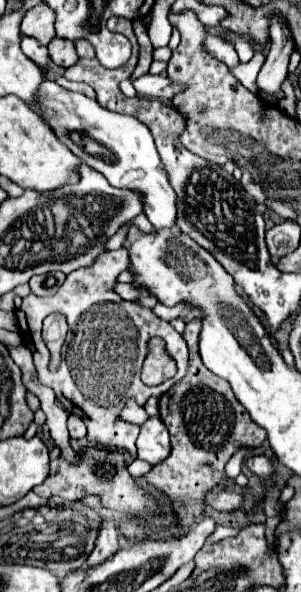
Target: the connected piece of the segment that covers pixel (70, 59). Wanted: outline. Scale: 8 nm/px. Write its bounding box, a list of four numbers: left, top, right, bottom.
[49,38,79,68]

